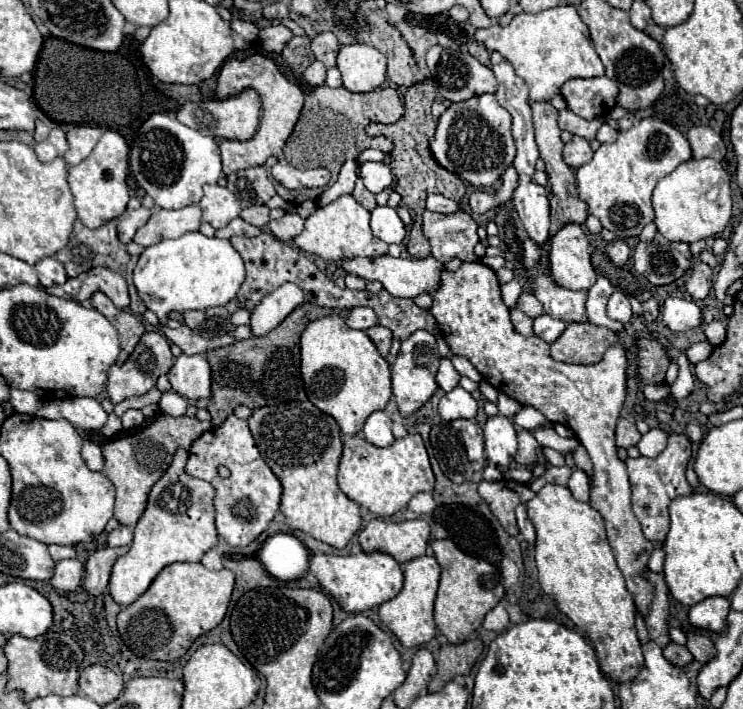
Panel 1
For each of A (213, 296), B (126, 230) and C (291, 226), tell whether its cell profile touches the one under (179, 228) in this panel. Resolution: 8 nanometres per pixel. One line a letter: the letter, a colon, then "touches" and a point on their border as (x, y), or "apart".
A: touches (171, 238)
B: touches (143, 224)
C: apart

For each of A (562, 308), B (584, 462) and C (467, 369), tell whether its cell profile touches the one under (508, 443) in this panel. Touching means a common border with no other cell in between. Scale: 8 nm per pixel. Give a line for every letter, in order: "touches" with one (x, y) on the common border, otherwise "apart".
A: apart
B: apart
C: apart

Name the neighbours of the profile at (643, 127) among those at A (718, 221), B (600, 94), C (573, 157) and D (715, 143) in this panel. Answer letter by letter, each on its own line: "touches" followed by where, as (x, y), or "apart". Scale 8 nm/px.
A: touches (659, 180)
B: apart
C: touches (585, 162)
D: touches (690, 145)

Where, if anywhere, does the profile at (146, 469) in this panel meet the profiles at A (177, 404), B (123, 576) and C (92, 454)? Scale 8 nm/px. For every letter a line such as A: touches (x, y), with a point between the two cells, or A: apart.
A: touches (170, 415)
B: touches (156, 482)
C: touches (103, 458)

